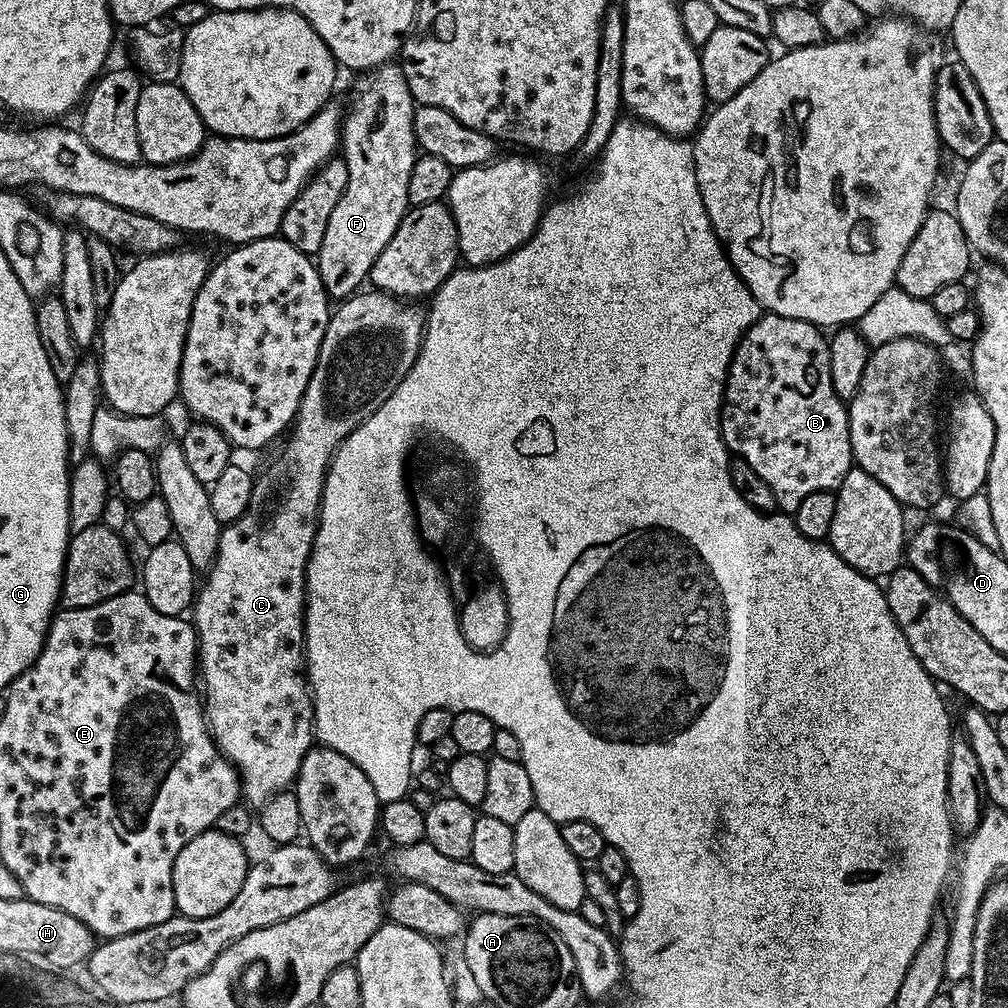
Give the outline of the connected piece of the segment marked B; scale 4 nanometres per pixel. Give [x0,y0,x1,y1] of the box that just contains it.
[720,312,854,514]

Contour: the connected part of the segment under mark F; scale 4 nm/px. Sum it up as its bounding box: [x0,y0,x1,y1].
[314,62,418,302]

